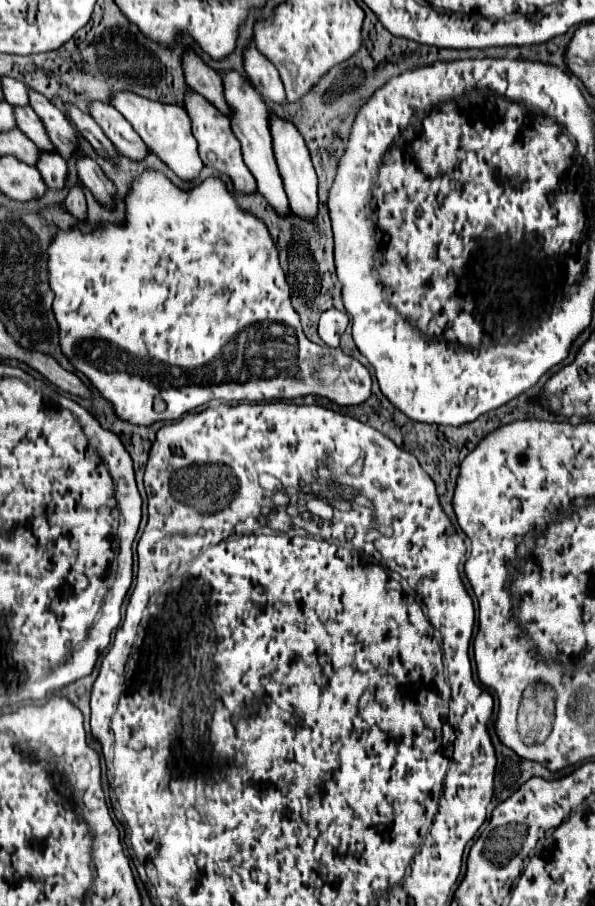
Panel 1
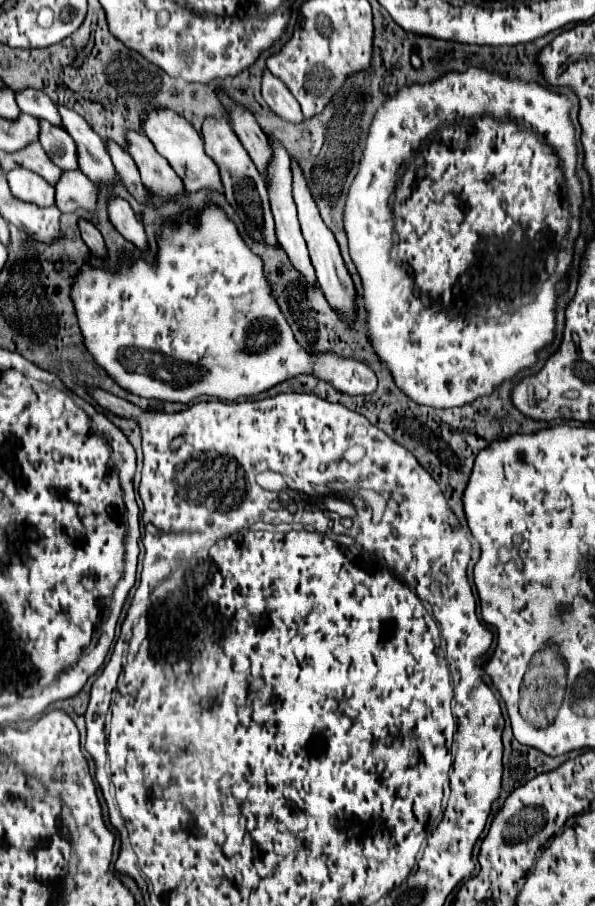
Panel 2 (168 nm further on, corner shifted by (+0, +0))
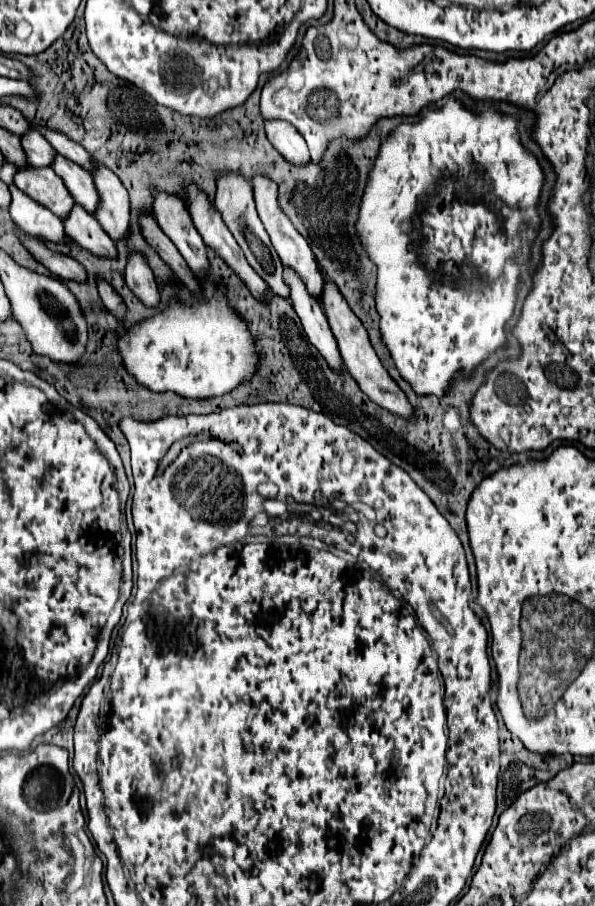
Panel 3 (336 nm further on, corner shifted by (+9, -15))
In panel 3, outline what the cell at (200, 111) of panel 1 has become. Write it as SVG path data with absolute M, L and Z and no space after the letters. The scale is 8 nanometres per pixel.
M220 175L218 177L218 191L216 191L216 209L220 211L226 227L230 229L230 233L234 235L234 239L238 241L238 245L242 247L248 263L252 265L252 269L268 283L268 287L280 295L282 299L286 299L290 303L290 287L286 287L284 279L282 279L282 261L278 259L278 253L274 251L266 229L262 227L262 221L258 219L256 207L254 207L254 197L252 197L252 185L242 179L242 175Z

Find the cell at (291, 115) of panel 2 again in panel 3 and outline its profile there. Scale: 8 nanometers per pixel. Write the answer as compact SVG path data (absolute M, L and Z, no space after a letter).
M266 121L266 135L268 135L270 143L274 145L274 149L288 163L294 163L300 167L310 163L310 153L308 153L306 141L302 139L302 135L298 135L298 131L294 127L290 127L290 123Z

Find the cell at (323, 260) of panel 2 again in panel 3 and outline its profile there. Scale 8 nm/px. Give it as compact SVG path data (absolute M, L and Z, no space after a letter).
M326 279L326 285L324 285L324 295L322 295L322 307L324 307L324 313L328 317L328 323L332 327L332 333L334 337L338 339L338 349L342 353L342 359L344 359L344 365L348 369L348 373L356 379L356 383L360 385L360 389L380 407L404 417L404 419L412 419L414 417L414 407L410 407L410 401L408 397L404 395L404 391L398 387L398 383L388 375L388 371L382 367L376 351L372 349L370 341L368 341L368 333L366 329L362 327L360 319L352 313L352 309L348 307L346 299L342 297L342 293L338 291L338 287Z

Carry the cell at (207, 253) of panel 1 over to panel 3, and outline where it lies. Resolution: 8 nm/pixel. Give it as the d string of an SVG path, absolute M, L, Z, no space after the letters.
M216 291L214 299L196 305L182 305L178 301L170 301L170 305L160 315L154 315L152 319L130 327L126 337L122 337L118 343L124 367L130 375L136 377L138 383L146 385L152 391L174 391L182 397L194 399L218 397L232 391L244 379L250 379L254 375L256 365L260 361L246 323L226 307L224 291Z

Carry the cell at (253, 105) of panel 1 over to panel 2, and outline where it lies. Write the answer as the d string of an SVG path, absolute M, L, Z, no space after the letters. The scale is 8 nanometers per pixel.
M271 140L271 146L275 148L275 160L271 160L271 172L267 172L267 176L265 176L265 184L267 184L267 192L269 192L271 212L275 218L275 234L277 234L279 244L283 246L283 250L295 264L295 268L305 276L305 280L309 284L315 284L317 282L315 270L313 270L309 254L307 254L307 246L305 246L305 240L303 240L303 234L299 228L299 220L297 220L295 202L291 196L291 162L289 162L289 156L287 156L287 150L283 148L283 144L275 144L275 140Z

